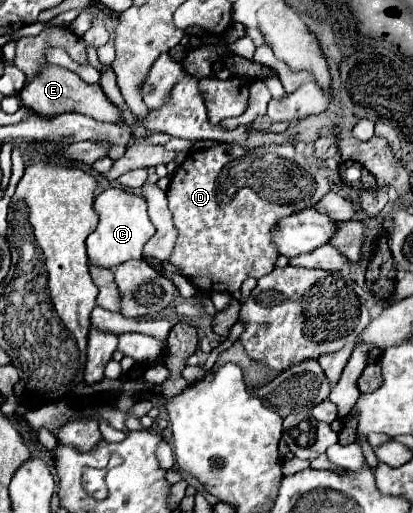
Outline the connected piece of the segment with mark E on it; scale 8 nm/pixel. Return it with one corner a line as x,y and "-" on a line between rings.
46,64
42,66
42,70
34,76
34,80
20,92
22,102
26,102
26,106
30,106
32,110
36,110
38,114
64,114
64,112
80,112
86,114
94,120
102,120
102,122
122,122
118,108
108,102
108,98
104,96
102,88
96,84
86,84
80,80
78,74
64,70
56,64

